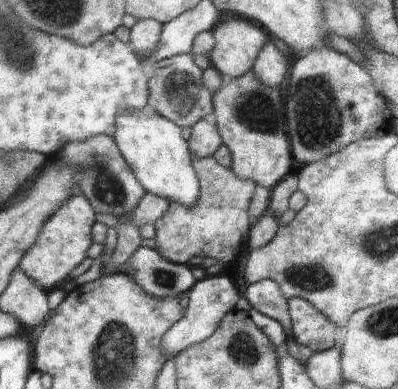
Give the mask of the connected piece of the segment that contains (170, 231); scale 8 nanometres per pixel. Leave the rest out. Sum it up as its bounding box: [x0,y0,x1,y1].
[156,155,254,265]

